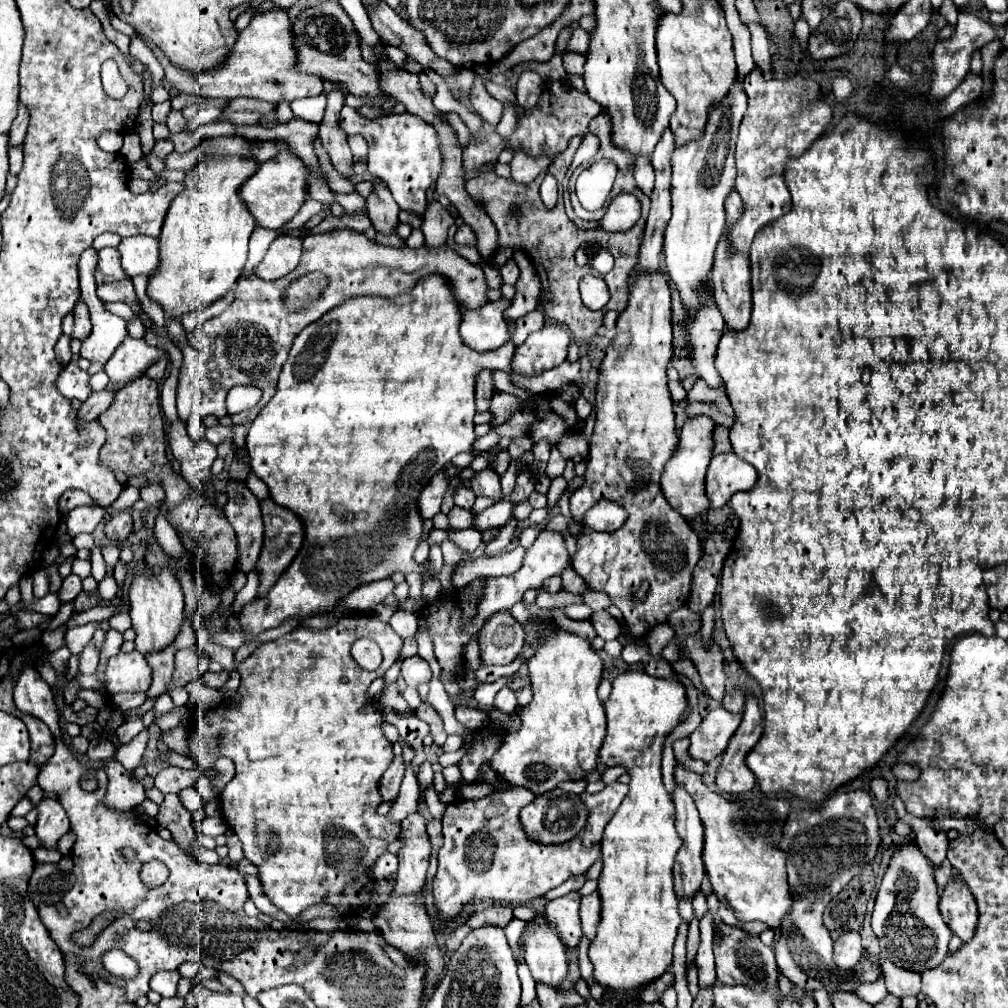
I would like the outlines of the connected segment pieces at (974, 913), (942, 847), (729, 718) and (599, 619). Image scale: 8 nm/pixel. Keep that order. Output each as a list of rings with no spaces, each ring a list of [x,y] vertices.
[[[950,880],[946,884],[940,896],[940,914],[948,928],[958,934],[962,942],[968,942],[974,936],[978,924],[978,910],[966,882],[956,884],[956,880]]]
[[[896,795],[893,805],[898,818],[912,826],[914,834],[916,834],[916,842],[920,846],[920,850],[926,854],[926,858],[934,864],[934,866],[940,866],[942,860],[946,858],[949,839],[944,832],[938,832],[934,828],[928,826],[926,820],[922,818],[908,816],[908,812],[905,810],[905,806],[902,800]]]
[[[724,706],[710,710],[702,724],[690,734],[690,756],[696,760],[714,760],[720,756],[736,728],[740,726],[742,714],[728,712]]]
[[[594,612],[592,624],[594,624],[594,628],[602,640],[616,640],[620,634],[618,620],[612,618],[608,612]]]

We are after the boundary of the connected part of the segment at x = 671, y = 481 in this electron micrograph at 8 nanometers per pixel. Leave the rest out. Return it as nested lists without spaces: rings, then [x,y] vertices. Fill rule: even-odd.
[[[708,416],[686,418],[684,426],[680,428],[676,452],[672,454],[672,460],[668,460],[668,468],[664,468],[662,492],[668,498],[668,502],[672,504],[672,508],[676,512],[680,512],[686,520],[694,518],[700,512],[706,512],[710,506],[710,500],[706,498],[706,492],[704,492],[704,476],[706,476],[706,468],[712,460],[714,428],[716,428],[716,424]]]

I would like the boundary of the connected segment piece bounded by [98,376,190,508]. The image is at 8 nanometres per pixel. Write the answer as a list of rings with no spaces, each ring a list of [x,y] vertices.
[[[142,376],[132,380],[122,390],[116,392],[108,412],[102,412],[98,418],[100,426],[106,430],[106,442],[100,448],[100,464],[112,468],[116,480],[122,486],[148,486],[162,484],[166,490],[166,506],[176,508],[184,496],[190,492],[190,484],[172,470],[172,464],[166,458],[166,440],[164,440],[164,422],[158,404],[158,382]]]

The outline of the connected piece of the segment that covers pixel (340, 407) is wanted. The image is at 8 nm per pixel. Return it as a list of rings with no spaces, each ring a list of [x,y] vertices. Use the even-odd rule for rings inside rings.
[[[428,274],[428,276],[420,278],[416,282],[416,286],[412,288],[412,292],[408,292],[408,294],[400,294],[400,296],[394,296],[394,298],[384,298],[384,296],[356,296],[356,298],[348,298],[344,304],[332,308],[332,312],[324,314],[320,320],[308,324],[308,328],[304,328],[296,336],[296,340],[292,344],[292,350],[290,350],[290,356],[288,356],[288,360],[284,364],[284,370],[280,374],[274,398],[266,404],[264,410],[260,410],[260,414],[256,416],[256,420],[252,422],[252,426],[248,430],[246,448],[248,448],[248,454],[250,454],[250,466],[252,466],[254,474],[268,486],[272,500],[276,500],[276,504],[292,510],[294,514],[298,514],[304,520],[306,542],[300,548],[296,560],[278,578],[278,582],[270,588],[268,594],[264,594],[260,598],[254,598],[238,614],[230,612],[224,618],[222,628],[210,636],[210,640],[214,644],[220,644],[220,646],[230,648],[230,650],[236,652],[244,644],[246,638],[258,636],[260,632],[278,626],[280,622],[284,622],[290,616],[302,616],[304,618],[304,616],[328,612],[328,610],[334,608],[336,602],[340,602],[348,592],[352,592],[360,584],[390,578],[390,574],[398,572],[398,570],[406,574],[406,572],[412,572],[412,570],[418,568],[416,562],[412,560],[412,554],[414,554],[414,550],[416,550],[416,546],[420,542],[420,534],[422,534],[422,518],[420,518],[420,514],[418,514],[418,520],[414,520],[416,518],[416,510],[414,510],[416,496],[420,496],[420,492],[426,486],[426,482],[434,474],[438,474],[456,454],[472,452],[472,444],[476,440],[474,422],[472,422],[472,418],[474,418],[476,413],[474,392],[476,376],[478,376],[480,370],[484,370],[484,368],[488,368],[488,370],[504,370],[508,374],[508,380],[516,388],[522,388],[522,390],[532,392],[532,394],[542,394],[542,392],[548,392],[548,390],[558,390],[564,384],[570,384],[570,382],[574,382],[580,376],[580,362],[568,362],[568,360],[564,364],[544,372],[544,374],[536,374],[536,376],[514,374],[512,372],[512,356],[514,356],[515,346],[502,346],[502,348],[498,348],[494,352],[476,352],[476,350],[472,350],[472,348],[468,348],[464,344],[464,340],[460,336],[460,320],[462,320],[462,310],[460,310],[460,304],[456,302],[456,298],[452,294],[450,282],[446,278],[442,278],[442,274]],[[394,516],[396,516],[396,522],[394,524],[390,522],[388,530],[380,530],[378,532],[378,518],[394,518]]]

